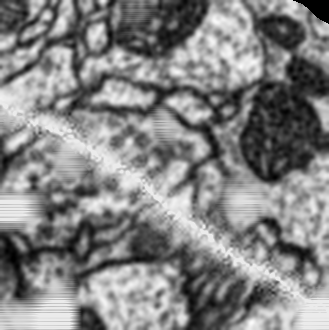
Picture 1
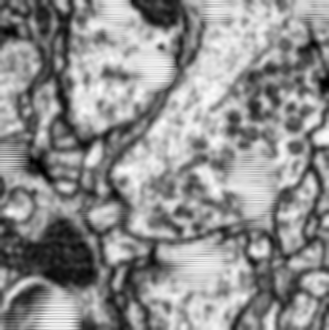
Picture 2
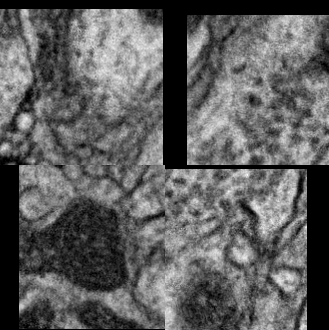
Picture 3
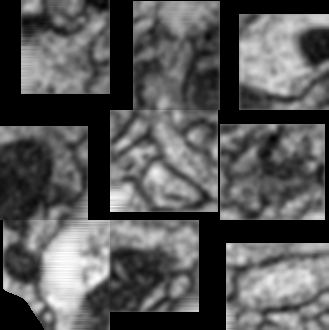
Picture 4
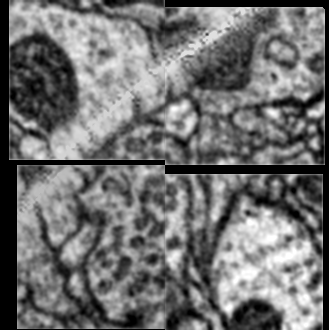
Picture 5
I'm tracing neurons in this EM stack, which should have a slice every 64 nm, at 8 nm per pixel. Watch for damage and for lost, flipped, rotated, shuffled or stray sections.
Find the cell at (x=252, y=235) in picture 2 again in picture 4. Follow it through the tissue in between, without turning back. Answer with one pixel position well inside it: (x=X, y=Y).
(x=182, y=284)

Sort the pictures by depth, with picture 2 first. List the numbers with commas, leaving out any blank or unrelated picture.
2, 3, 5, 1, 4

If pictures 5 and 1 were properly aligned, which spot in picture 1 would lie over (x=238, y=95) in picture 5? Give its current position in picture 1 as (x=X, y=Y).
(x=253, y=181)

